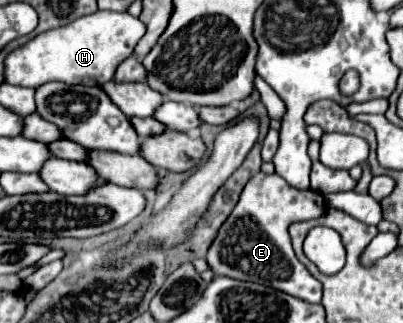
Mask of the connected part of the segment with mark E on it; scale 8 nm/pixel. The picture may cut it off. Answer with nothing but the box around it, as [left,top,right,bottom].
[206,172,328,304]

